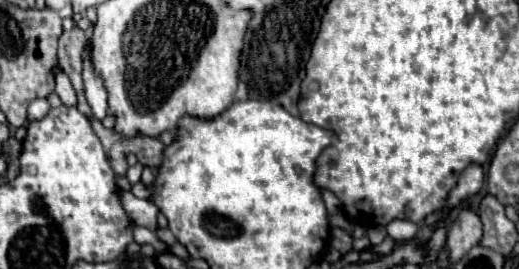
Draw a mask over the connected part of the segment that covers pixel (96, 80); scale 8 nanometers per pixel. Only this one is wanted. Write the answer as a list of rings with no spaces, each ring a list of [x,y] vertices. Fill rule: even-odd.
[[[85,41],[85,49],[83,49],[83,83],[85,83],[85,97],[87,103],[93,109],[93,115],[97,119],[105,119],[107,115],[107,89],[103,85],[103,79],[99,77],[99,73],[93,67],[93,53],[91,53],[91,41]]]

